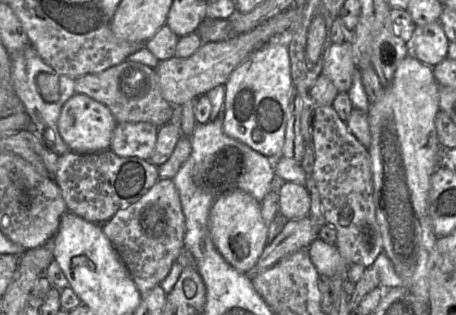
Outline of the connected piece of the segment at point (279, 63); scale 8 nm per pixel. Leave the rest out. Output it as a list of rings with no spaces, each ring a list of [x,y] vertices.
[[[270,41],[253,51],[225,83],[224,133],[268,158],[280,157],[285,143],[292,87],[291,62],[285,42]]]

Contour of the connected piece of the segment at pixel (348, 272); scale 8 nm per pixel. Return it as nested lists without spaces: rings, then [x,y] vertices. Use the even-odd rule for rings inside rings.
[[[317,238],[308,247],[312,263],[319,275],[334,277],[343,275],[347,281],[358,283],[364,270],[359,264],[348,265],[340,255],[336,245]]]

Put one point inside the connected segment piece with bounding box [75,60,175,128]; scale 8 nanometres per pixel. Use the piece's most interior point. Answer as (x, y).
(131, 91)

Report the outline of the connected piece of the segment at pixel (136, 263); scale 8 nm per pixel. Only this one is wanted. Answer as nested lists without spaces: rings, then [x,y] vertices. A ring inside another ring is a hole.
[[[159,179],[138,201],[118,210],[103,223],[102,230],[128,268],[141,294],[160,285],[185,248],[185,217],[173,180]]]

